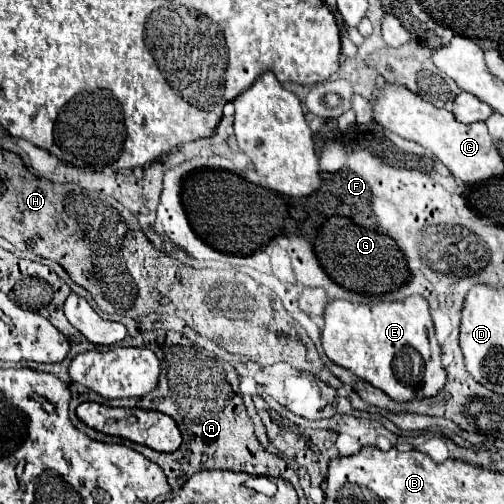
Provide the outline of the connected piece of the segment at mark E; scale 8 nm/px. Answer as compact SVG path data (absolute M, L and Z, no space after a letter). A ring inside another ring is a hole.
M421 295L377 303L373 307L335 299L325 305L323 319L321 345L325 355L335 365L379 387L391 399L409 401L415 397L429 397L443 389L445 369L441 367L441 349L435 339L429 303Z

